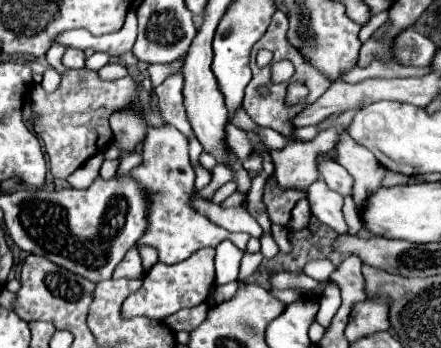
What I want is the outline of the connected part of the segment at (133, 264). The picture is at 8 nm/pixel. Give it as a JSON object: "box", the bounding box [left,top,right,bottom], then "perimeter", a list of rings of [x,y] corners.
{"box":[113,248,143,278],"perimeter":[[[131,248],[121,264],[115,268],[113,278],[143,278],[143,268],[141,268],[141,258],[135,248]]]}

